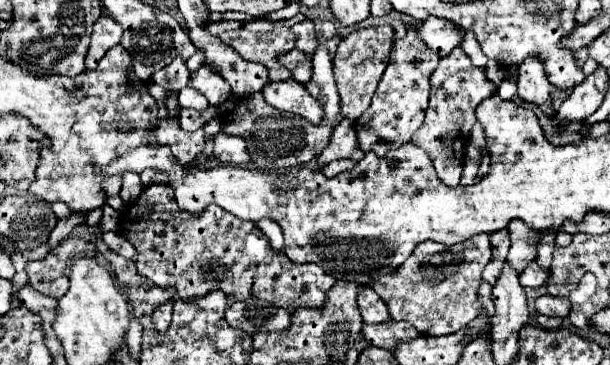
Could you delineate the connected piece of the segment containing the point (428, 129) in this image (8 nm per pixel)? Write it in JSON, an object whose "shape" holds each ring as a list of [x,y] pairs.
{"shape":[[[454,47],[446,57],[440,59],[436,71],[430,77],[430,103],[426,109],[426,119],[418,133],[414,133],[412,143],[424,149],[438,173],[438,179],[448,185],[456,187],[462,175],[464,163],[464,147],[470,139],[470,131],[476,123],[474,109],[478,103],[496,93],[496,85],[486,77],[484,67],[474,67],[470,57],[460,49]]]}

